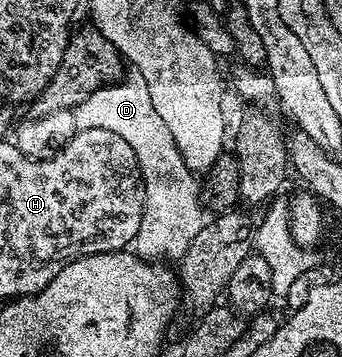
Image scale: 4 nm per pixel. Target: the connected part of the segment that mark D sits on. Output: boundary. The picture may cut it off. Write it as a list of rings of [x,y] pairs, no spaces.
[[[138,75],[120,80],[118,83],[104,85],[93,91],[73,110],[77,130],[104,129],[113,131],[113,135],[121,135],[129,147],[133,147],[133,155],[137,155],[139,170],[143,176],[143,193],[147,204],[143,207],[141,227],[133,242],[133,249],[144,259],[167,259],[180,252],[179,225],[187,225],[190,221],[198,222],[201,213],[201,181],[191,168],[181,159],[181,151],[177,151],[177,143],[173,143],[173,135],[169,135],[169,127],[157,111],[153,111],[153,103],[149,99],[149,87],[145,87],[145,79]]]

